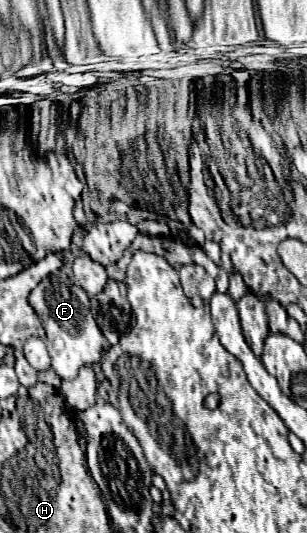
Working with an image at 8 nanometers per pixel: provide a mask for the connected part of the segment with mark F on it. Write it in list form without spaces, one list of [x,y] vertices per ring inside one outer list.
[[[51,274],[39,282],[39,286],[31,292],[29,304],[41,318],[41,324],[47,332],[47,350],[51,356],[51,368],[63,378],[73,380],[77,370],[83,364],[95,364],[101,360],[103,352],[103,334],[91,316],[89,298],[83,288],[73,284],[67,276]]]

